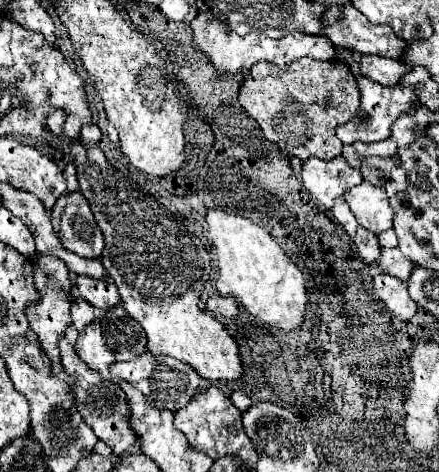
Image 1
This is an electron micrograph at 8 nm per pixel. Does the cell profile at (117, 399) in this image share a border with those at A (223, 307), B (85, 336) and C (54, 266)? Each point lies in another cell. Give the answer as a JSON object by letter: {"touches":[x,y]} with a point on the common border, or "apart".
{"A":"apart","B":{"touches":[88,365]},"C":{"touches":[60,361]}}

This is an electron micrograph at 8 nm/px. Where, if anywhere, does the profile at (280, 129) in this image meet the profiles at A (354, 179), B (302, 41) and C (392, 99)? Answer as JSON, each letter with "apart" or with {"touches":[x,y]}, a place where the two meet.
{"A":{"touches":[323,158]},"B":{"touches":[291,63]},"C":{"touches":[353,114]}}

